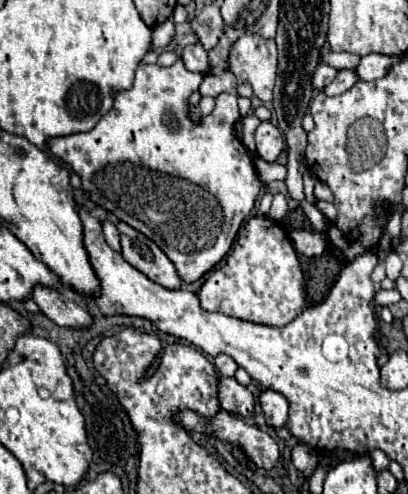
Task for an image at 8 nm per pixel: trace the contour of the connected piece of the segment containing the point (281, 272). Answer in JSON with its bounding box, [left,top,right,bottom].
[199,219,305,327]

